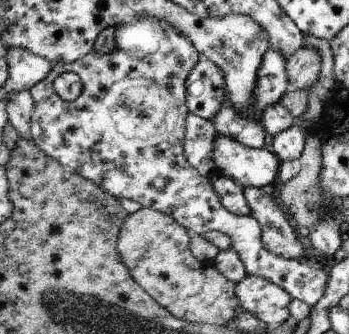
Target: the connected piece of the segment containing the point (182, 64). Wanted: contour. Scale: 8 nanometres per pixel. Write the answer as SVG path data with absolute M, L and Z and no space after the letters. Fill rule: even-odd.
M133 16L127 23L115 27L113 42L114 48L109 52L94 50L71 64L54 64L51 72L29 89L35 102L31 116L32 142L63 168L79 174L109 195L127 198L141 204L142 208L163 212L191 235L204 237L210 231L227 234L249 275L269 280L283 288L291 298L297 298L309 307L315 306L324 296L327 274L311 268L302 260L285 259L269 252L263 246L259 222L250 215L231 214L221 204L210 180L201 176L187 161L184 142L190 112L187 109L186 80L199 62L197 50L187 34L183 36L183 32L167 24L167 20L155 16ZM68 71L77 74L83 84L81 96L73 101L60 98L53 87L57 76Z

